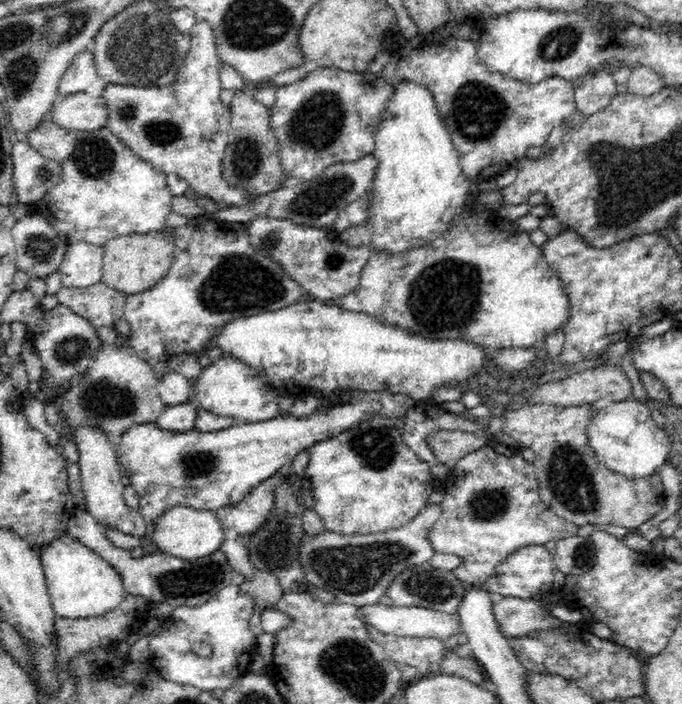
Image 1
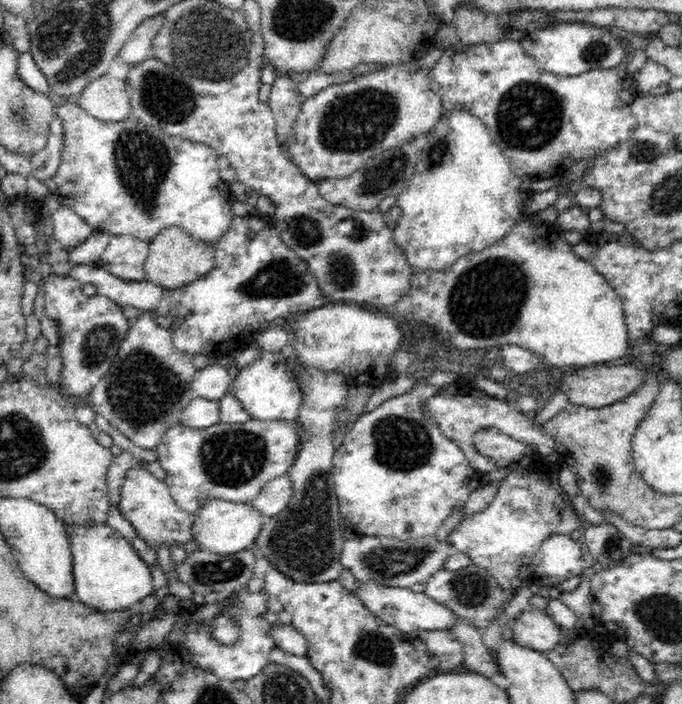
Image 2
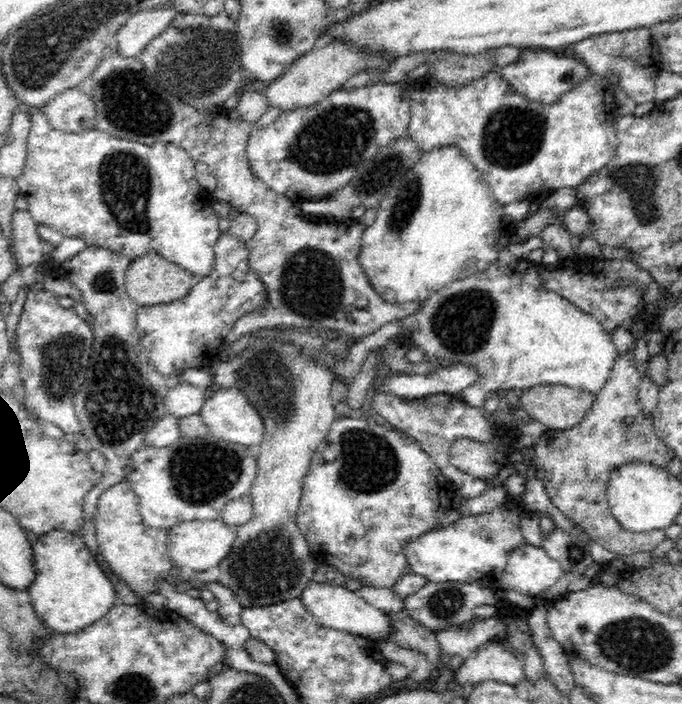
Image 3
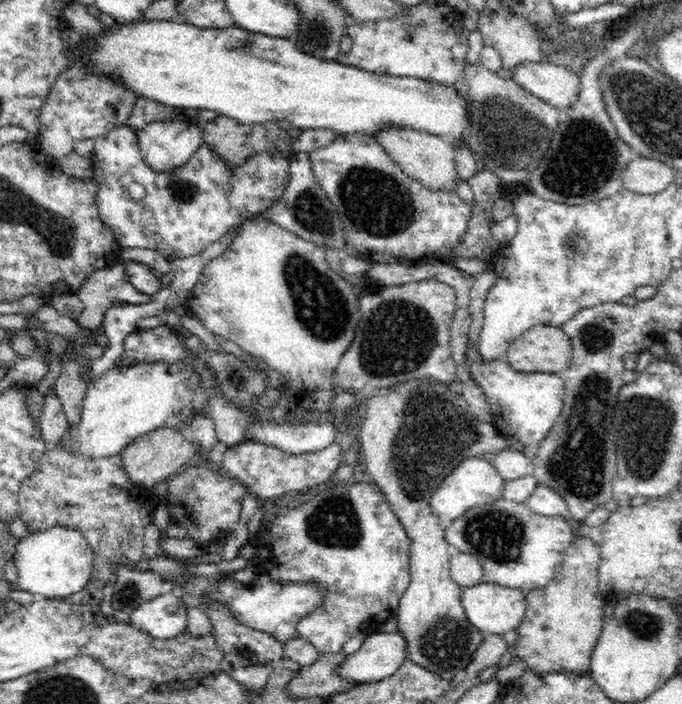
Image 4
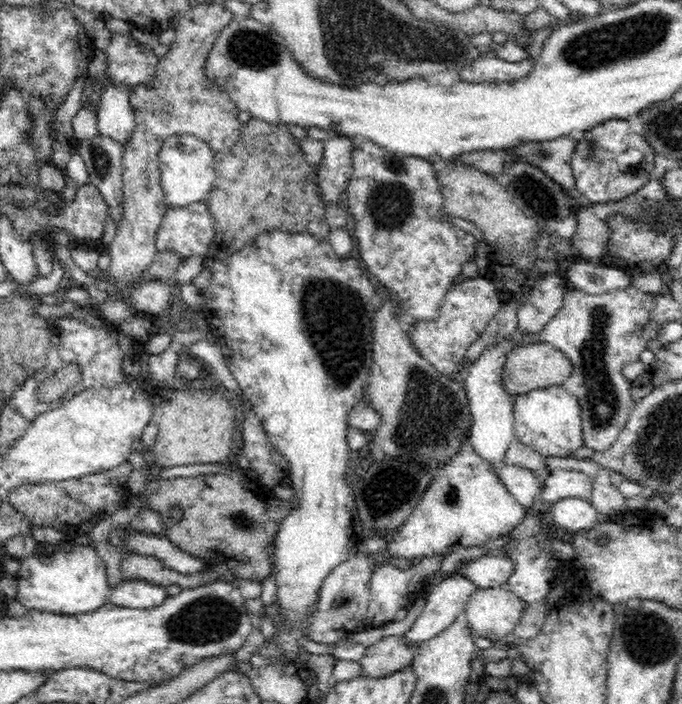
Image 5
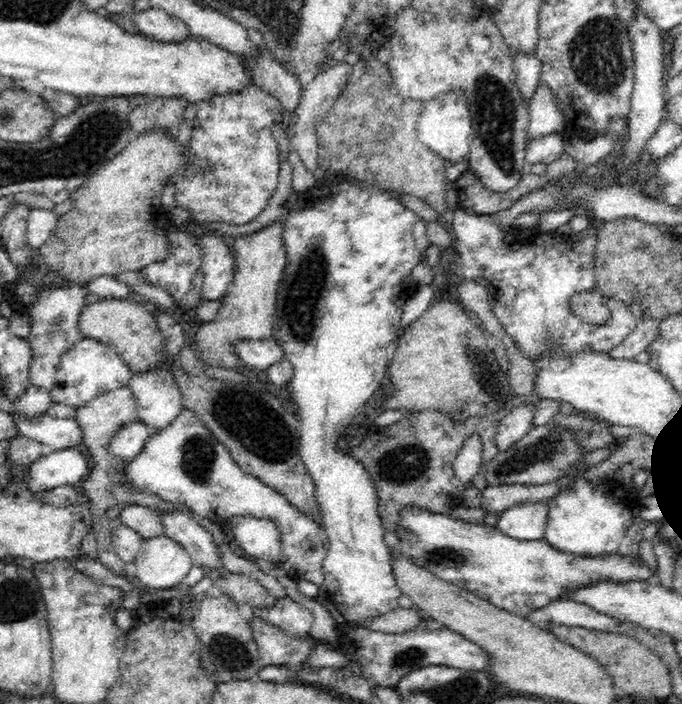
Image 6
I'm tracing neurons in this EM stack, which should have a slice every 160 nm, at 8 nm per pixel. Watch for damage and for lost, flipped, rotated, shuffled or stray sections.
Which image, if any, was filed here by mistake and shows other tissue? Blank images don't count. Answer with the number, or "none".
none

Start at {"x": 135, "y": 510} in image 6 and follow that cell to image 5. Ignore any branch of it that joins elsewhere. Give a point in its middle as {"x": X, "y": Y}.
{"x": 493, "y": 571}

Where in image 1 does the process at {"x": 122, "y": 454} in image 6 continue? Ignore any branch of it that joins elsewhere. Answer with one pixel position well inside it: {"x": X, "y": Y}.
{"x": 173, "y": 389}

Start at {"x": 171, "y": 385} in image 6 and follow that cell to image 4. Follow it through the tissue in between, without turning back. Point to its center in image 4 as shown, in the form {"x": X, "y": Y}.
{"x": 563, "y": 258}

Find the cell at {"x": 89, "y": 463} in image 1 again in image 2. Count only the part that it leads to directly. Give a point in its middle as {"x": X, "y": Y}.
{"x": 146, "y": 501}

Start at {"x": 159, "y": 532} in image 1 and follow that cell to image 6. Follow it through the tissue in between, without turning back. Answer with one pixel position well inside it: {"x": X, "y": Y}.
{"x": 161, "y": 563}

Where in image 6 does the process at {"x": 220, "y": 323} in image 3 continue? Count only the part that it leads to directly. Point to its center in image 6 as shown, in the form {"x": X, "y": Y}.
{"x": 90, "y": 368}

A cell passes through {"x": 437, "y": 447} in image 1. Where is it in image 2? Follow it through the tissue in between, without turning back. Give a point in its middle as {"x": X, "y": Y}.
{"x": 505, "y": 449}

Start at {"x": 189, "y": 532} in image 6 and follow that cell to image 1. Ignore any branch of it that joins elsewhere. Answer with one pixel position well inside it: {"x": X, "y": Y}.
{"x": 405, "y": 621}

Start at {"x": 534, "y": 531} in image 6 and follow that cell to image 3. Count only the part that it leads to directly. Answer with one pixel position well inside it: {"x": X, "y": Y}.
{"x": 529, "y": 570}

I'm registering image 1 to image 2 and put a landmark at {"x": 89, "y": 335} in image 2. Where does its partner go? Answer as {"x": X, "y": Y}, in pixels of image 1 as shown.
{"x": 49, "y": 354}

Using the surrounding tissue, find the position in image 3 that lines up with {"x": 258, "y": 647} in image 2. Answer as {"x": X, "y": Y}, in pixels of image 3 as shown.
{"x": 226, "y": 658}

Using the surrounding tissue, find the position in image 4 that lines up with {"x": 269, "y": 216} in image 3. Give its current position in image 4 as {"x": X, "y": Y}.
{"x": 432, "y": 273}

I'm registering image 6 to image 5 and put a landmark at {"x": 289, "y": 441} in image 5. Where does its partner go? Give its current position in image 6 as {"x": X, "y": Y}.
{"x": 359, "y": 377}

